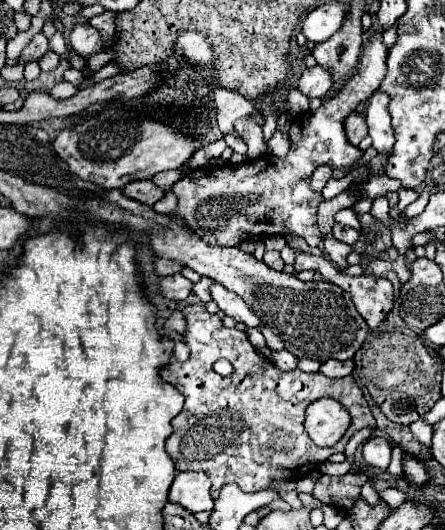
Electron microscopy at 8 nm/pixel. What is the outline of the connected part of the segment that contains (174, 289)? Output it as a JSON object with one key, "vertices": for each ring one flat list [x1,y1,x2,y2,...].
{"vertices":[[174,273,170,277,162,277,162,293,168,299,182,301,192,293,192,287,194,285,182,273]]}

